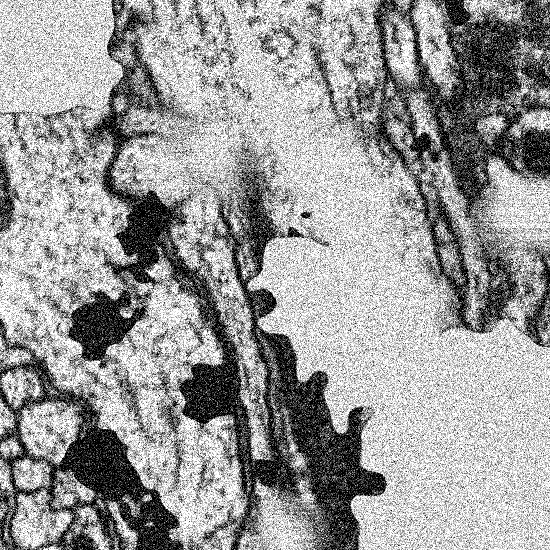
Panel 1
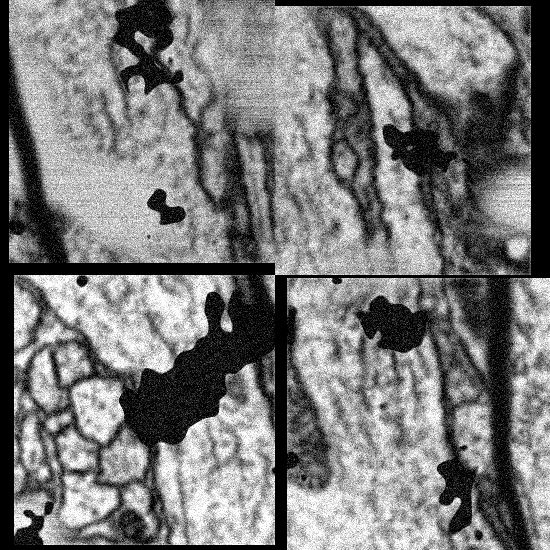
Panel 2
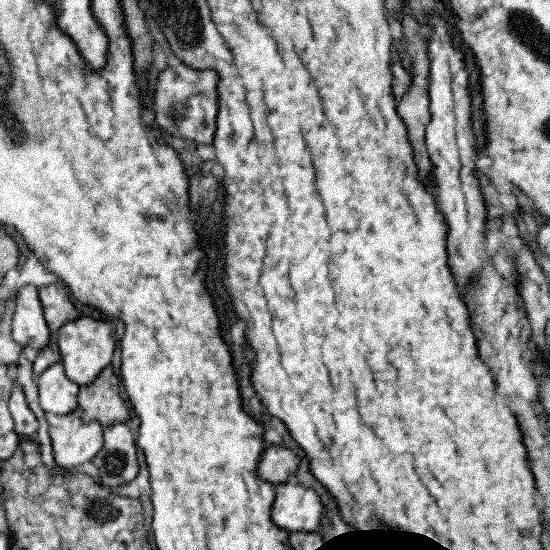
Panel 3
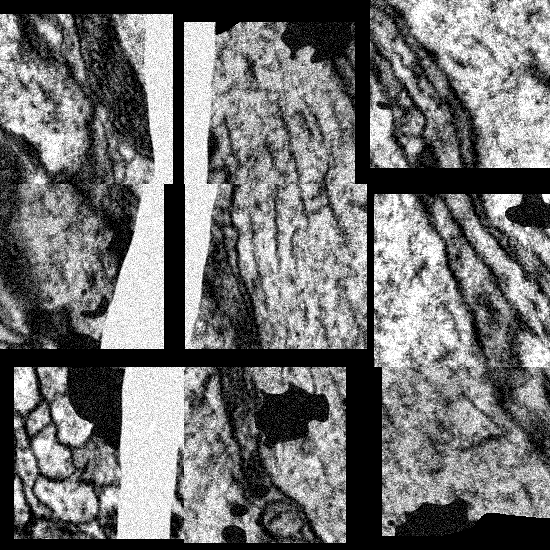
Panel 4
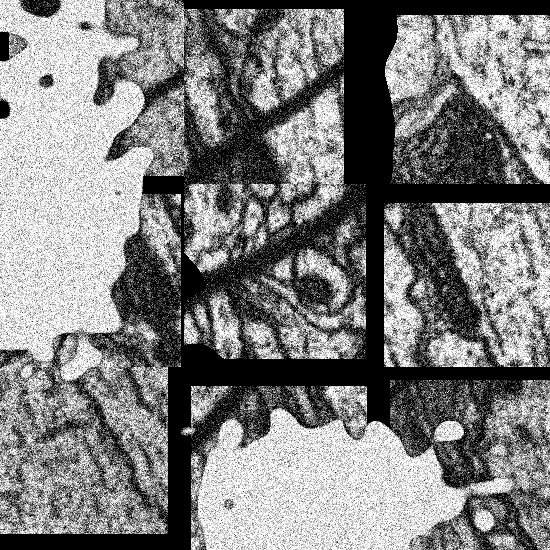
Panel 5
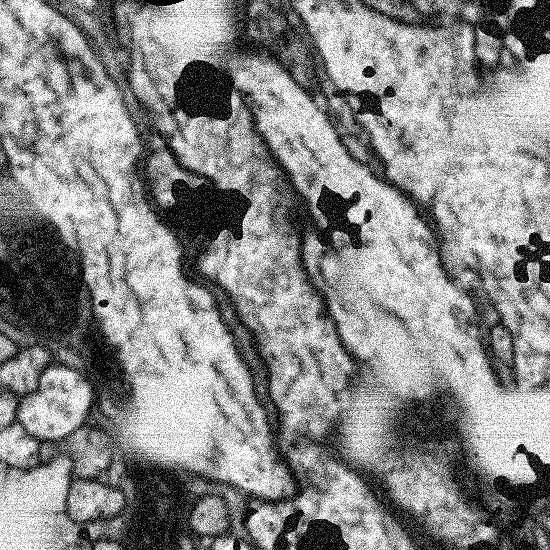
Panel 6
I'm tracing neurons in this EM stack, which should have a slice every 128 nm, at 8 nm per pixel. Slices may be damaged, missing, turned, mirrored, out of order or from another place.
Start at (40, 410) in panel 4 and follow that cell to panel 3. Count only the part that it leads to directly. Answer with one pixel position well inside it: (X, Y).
(47, 358)

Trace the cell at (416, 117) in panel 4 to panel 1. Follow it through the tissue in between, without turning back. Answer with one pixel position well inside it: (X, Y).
(403, 140)

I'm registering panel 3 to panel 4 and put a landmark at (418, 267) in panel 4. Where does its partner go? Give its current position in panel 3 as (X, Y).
(400, 195)

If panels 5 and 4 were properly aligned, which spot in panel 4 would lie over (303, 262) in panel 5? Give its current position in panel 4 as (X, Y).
(105, 494)

